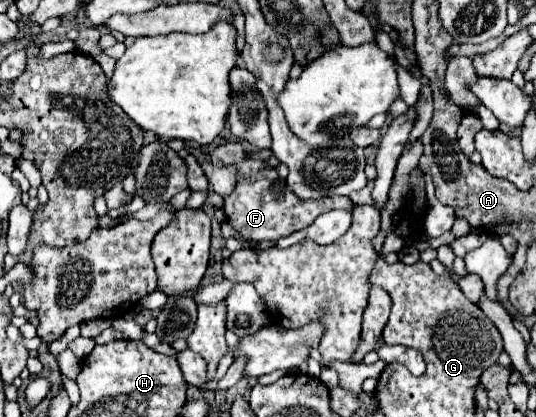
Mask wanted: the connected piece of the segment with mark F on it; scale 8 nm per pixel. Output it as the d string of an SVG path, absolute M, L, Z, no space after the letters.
M226 143L220 145L214 153L212 153L212 163L216 167L220 165L230 165L236 163L240 173L238 173L238 185L234 189L232 195L224 197L224 213L226 213L226 221L238 231L238 235L242 239L254 239L254 241L276 241L280 237L288 237L294 231L306 229L314 223L314 219L326 211L332 209L352 209L354 203L350 201L350 197L322 197L318 201L302 201L298 199L290 189L286 189L286 193L282 193L280 197L274 197L270 187L274 185L274 181L278 179L278 173L274 167L264 167L262 161L244 161L244 149L240 143Z

